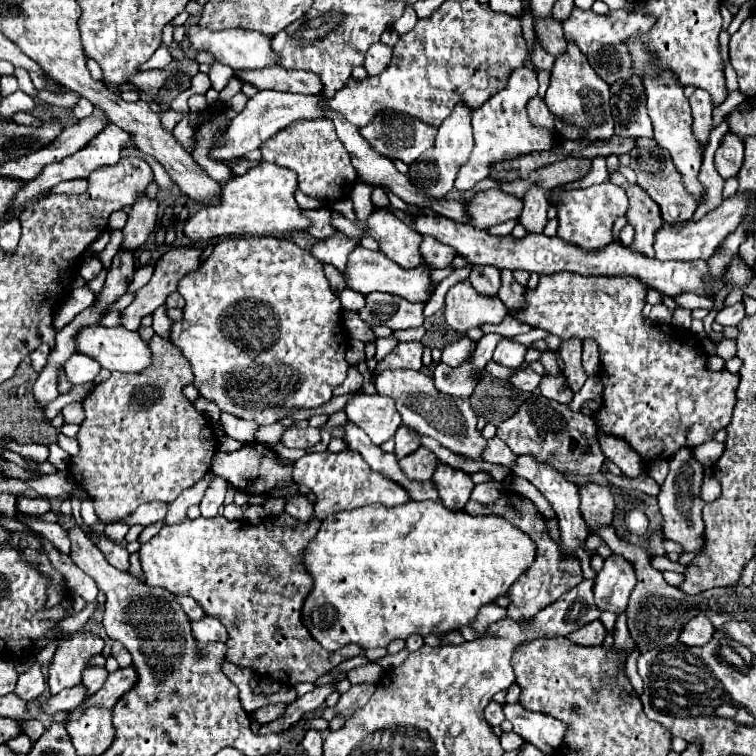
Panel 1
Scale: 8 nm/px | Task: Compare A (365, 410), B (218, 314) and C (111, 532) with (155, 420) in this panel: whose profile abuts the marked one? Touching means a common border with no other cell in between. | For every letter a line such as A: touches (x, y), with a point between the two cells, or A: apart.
A: apart
B: touches (185, 358)
C: touches (112, 522)

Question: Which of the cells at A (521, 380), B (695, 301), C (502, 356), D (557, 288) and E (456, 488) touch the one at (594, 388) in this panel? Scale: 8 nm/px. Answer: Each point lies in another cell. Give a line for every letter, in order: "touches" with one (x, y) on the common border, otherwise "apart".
A: apart
B: apart
C: apart
D: touches (602, 389)
E: apart

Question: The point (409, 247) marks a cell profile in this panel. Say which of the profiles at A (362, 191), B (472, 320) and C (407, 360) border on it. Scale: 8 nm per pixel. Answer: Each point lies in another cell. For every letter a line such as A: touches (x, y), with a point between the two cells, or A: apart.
A: touches (367, 217)
B: apart
C: apart

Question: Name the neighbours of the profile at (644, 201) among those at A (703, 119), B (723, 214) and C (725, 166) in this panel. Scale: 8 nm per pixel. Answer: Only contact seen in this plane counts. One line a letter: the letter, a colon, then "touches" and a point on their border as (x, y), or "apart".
A: apart
B: touches (654, 240)
C: apart

